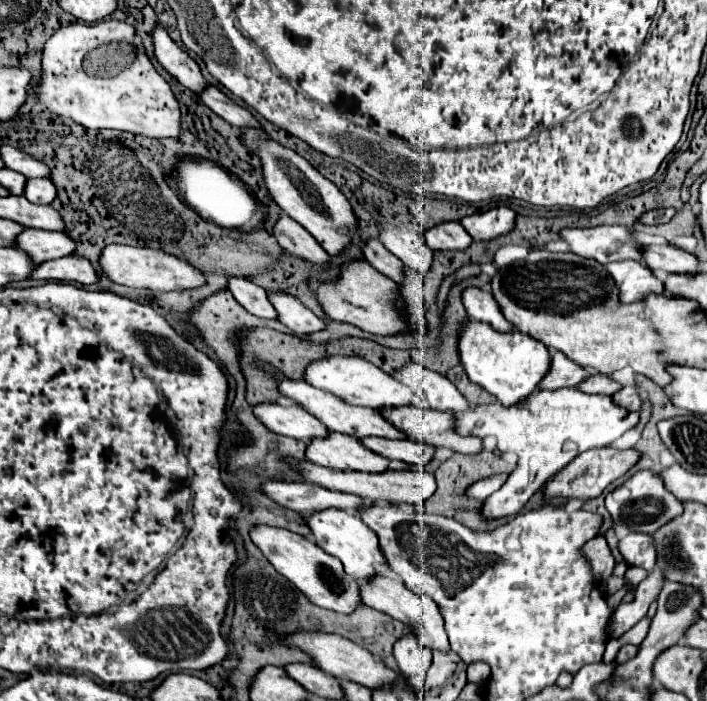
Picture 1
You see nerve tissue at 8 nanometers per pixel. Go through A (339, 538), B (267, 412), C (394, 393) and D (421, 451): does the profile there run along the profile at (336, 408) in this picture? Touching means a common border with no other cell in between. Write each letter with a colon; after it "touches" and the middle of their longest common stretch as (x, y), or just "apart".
A: apart
B: touches (318, 418)
C: touches (341, 397)
D: touches (384, 437)

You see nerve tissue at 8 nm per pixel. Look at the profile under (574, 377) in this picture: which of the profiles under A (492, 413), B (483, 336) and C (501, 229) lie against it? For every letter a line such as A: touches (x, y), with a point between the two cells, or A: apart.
A: touches (558, 388)
B: touches (550, 369)
C: apart

